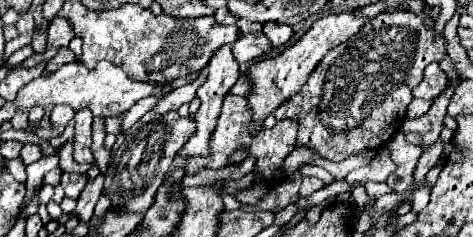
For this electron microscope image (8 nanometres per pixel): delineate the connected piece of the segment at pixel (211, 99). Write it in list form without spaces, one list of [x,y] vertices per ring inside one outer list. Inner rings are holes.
[[[224,45],[220,51],[216,51],[216,55],[210,59],[210,63],[208,63],[208,67],[206,67],[206,83],[198,89],[198,97],[202,99],[202,105],[200,105],[200,109],[198,109],[198,113],[194,115],[194,119],[196,119],[196,133],[188,139],[188,143],[178,151],[178,153],[182,153],[184,155],[184,163],[172,163],[170,165],[170,169],[174,171],[176,167],[180,167],[182,171],[186,171],[186,165],[190,163],[190,159],[192,157],[196,157],[196,155],[208,155],[208,137],[212,135],[212,131],[216,129],[216,119],[220,117],[220,107],[222,107],[222,103],[224,103],[224,95],[228,95],[230,93],[230,89],[234,87],[234,83],[238,81],[238,77],[240,77],[240,69],[238,69],[238,63],[236,63],[236,59],[234,59],[234,55],[232,55],[232,45]]]

